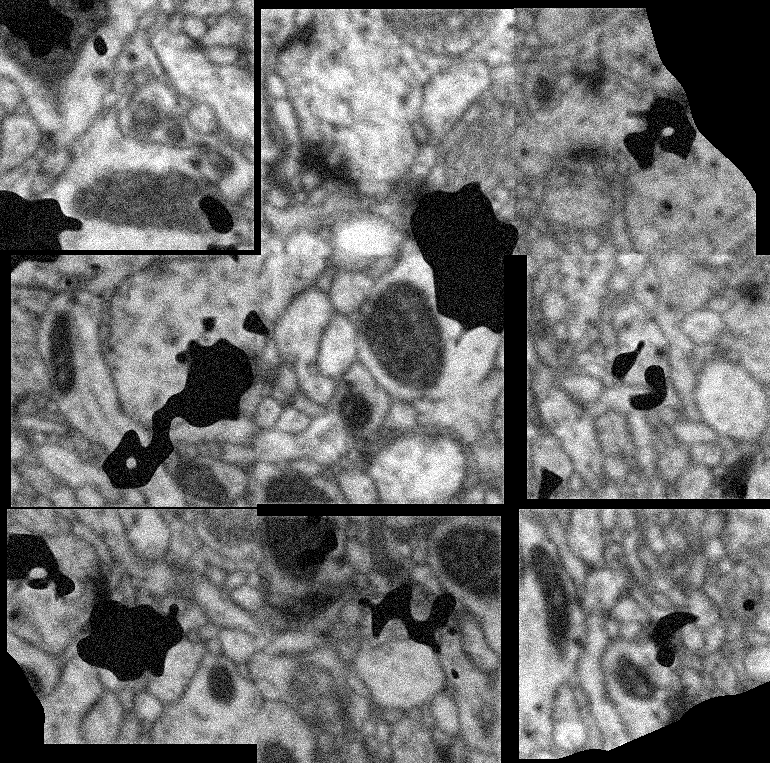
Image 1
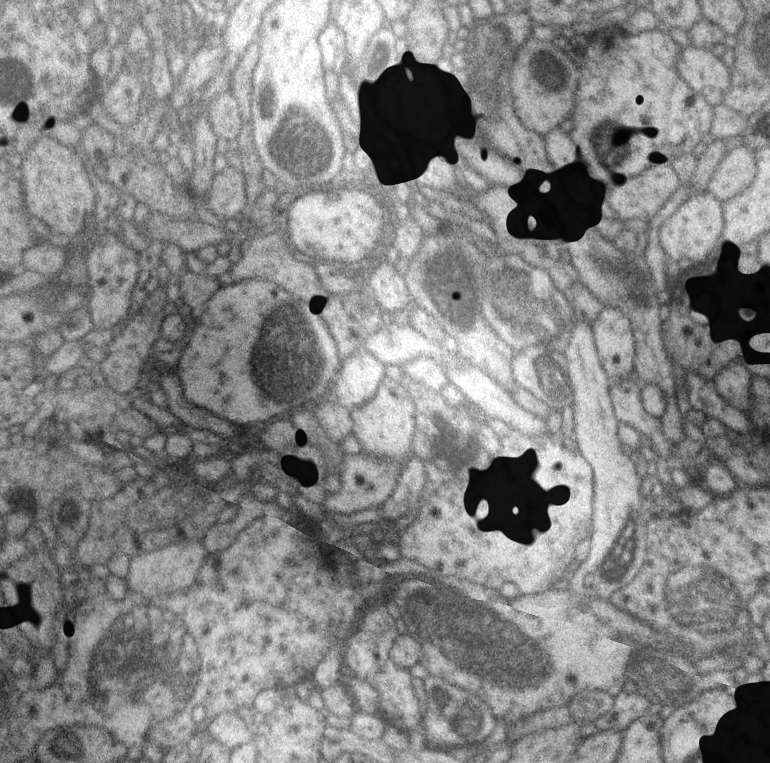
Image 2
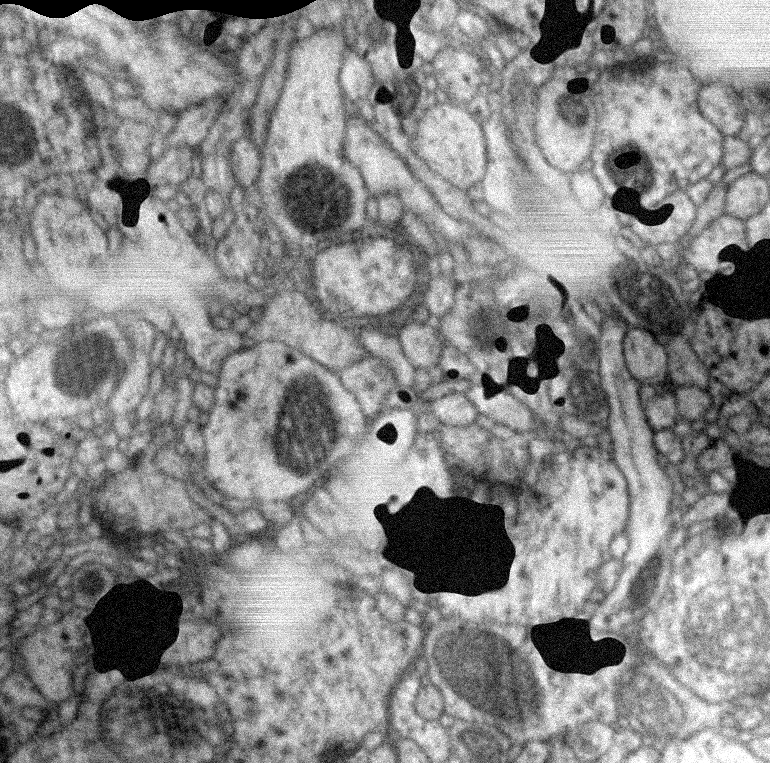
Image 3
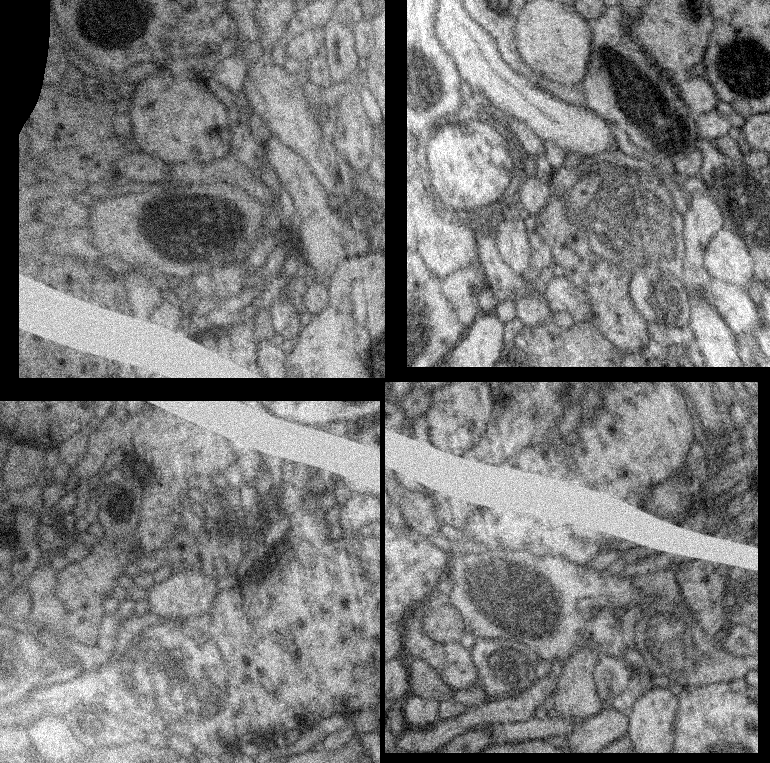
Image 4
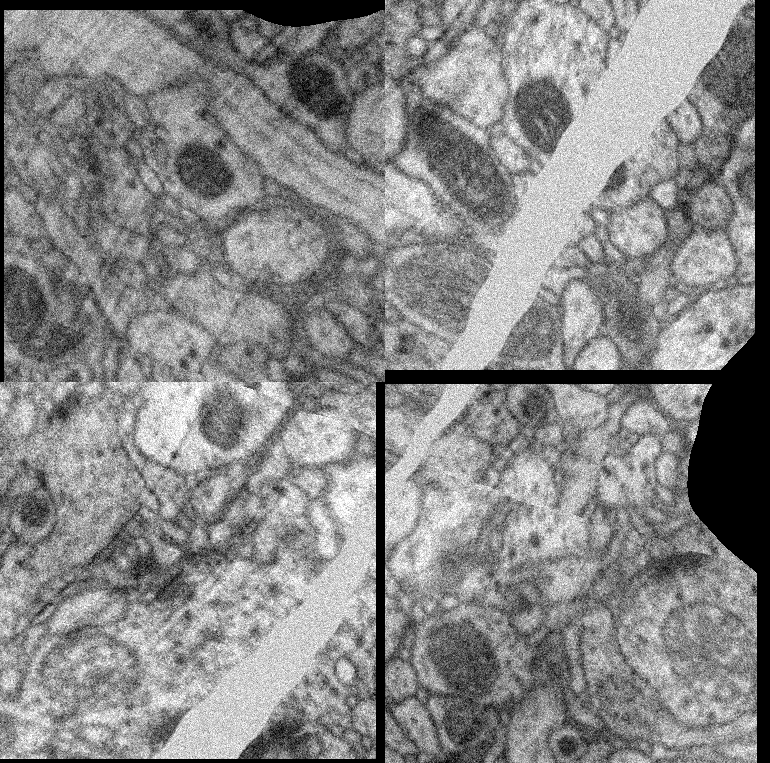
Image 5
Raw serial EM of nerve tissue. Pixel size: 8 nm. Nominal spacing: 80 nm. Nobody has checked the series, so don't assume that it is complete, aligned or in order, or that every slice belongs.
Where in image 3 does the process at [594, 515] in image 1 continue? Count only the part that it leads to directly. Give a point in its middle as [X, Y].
[247, 162]

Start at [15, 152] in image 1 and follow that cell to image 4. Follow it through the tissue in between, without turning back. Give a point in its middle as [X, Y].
[610, 725]

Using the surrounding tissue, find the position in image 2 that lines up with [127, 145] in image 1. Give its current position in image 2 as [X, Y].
[495, 711]

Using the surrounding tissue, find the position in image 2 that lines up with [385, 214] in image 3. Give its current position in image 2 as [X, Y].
[360, 168]

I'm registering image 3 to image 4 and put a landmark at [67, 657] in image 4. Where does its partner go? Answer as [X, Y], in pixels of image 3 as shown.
[47, 718]

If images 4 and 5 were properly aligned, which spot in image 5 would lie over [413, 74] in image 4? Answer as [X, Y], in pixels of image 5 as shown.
[203, 164]

